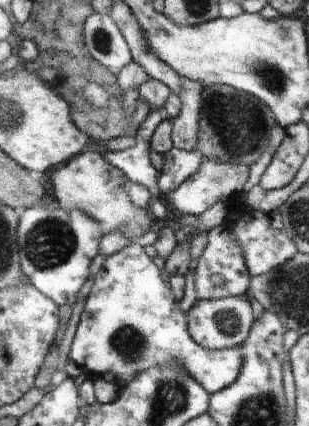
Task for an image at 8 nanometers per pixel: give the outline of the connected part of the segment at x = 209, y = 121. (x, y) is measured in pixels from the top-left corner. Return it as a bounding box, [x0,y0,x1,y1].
[196,85,276,167]

